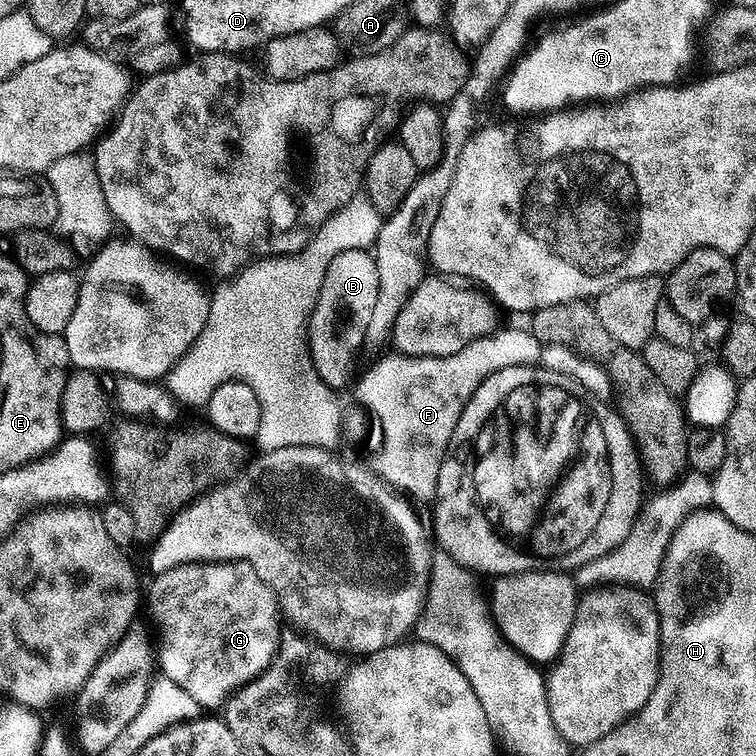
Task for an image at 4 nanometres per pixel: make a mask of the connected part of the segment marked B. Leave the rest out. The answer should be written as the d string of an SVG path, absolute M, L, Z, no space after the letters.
M359 248L346 250L326 266L314 310L308 319L308 349L314 366L322 382L337 390L343 389L348 380L356 350L365 345L364 331L370 322L370 310L374 310L374 302L378 302L378 266L375 259L360 260L360 256Z

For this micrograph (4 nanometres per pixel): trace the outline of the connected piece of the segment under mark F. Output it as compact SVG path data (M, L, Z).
M527 327L504 328L483 336L449 356L407 356L395 350L372 364L356 384L356 396L382 430L382 442L375 449L374 470L413 501L435 501L438 470L448 449L454 426L462 418L466 402L490 374L506 366L536 364L541 343Z

